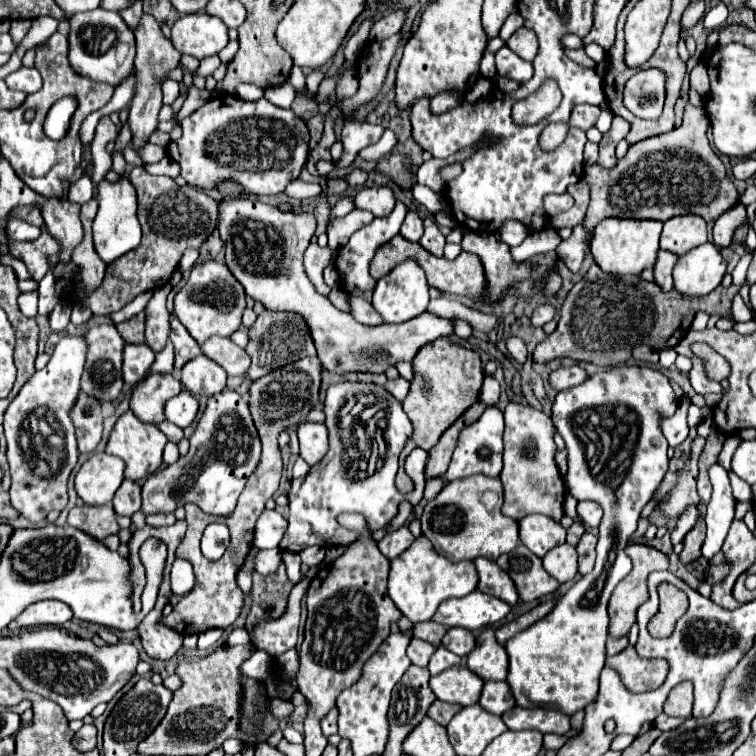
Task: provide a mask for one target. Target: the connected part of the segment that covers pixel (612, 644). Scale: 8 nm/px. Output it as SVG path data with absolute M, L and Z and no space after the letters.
M621 636L621 638L609 638L609 640L607 640L607 656L613 656L613 654L621 652L627 644L629 644L629 638L627 638L627 636Z

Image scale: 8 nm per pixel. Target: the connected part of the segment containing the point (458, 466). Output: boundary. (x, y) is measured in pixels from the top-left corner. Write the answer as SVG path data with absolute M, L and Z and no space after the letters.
M489 406L477 422L461 430L449 470L445 474L445 480L453 482L453 480L459 480L471 474L485 474L485 476L497 478L503 468L503 430L505 430L503 410L499 406Z

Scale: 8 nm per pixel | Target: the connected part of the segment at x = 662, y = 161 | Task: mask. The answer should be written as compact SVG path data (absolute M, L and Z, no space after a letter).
M685 106L685 122L667 134L659 134L629 146L627 154L607 170L599 164L585 166L585 180L591 188L591 202L583 226L593 232L605 218L669 220L681 214L697 214L715 222L723 212L737 204L737 190L727 178L721 158L711 150L707 130L711 126L705 108Z

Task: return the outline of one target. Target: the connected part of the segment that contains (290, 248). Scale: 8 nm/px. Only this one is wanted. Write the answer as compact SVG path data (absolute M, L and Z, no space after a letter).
M219 200L217 230L225 242L225 264L243 284L245 292L271 310L291 310L303 314L315 340L317 356L325 370L345 376L351 372L385 374L397 362L411 362L417 350L439 338L453 336L451 320L433 314L417 316L403 324L363 326L349 312L335 308L327 296L315 292L303 272L303 252L315 232L315 216L309 212L279 212L259 200Z

